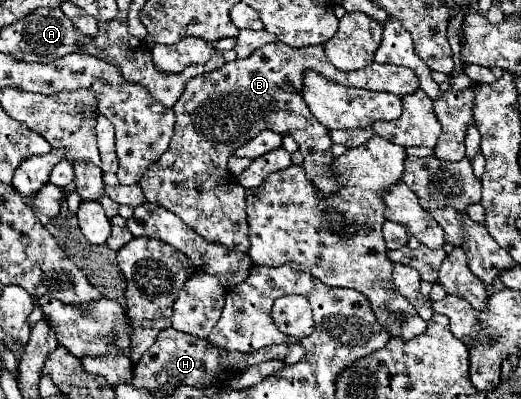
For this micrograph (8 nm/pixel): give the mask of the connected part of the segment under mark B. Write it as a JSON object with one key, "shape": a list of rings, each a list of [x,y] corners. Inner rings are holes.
{"shape":[[[280,41],[270,43],[246,59],[224,63],[220,69],[188,81],[182,97],[172,107],[176,113],[176,125],[170,147],[144,171],[138,183],[146,199],[176,213],[204,239],[218,241],[234,251],[248,251],[246,195],[242,195],[244,189],[238,179],[234,179],[226,169],[226,161],[238,145],[250,141],[264,129],[294,137],[304,155],[302,167],[306,177],[312,179],[318,189],[318,199],[336,195],[340,183],[332,171],[334,155],[330,153],[330,133],[314,119],[302,99],[302,83],[308,69],[314,69],[340,85],[364,87],[370,91],[408,95],[420,89],[418,77],[408,67],[372,63],[358,71],[340,71],[326,59],[322,45],[292,49]]]}

